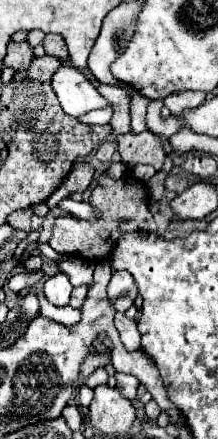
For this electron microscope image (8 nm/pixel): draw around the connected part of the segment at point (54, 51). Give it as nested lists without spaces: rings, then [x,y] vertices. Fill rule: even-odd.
[[[45,35],[45,41],[43,41],[43,47],[49,55],[65,61],[69,57],[67,53],[67,45],[65,45],[65,39],[61,35]]]

